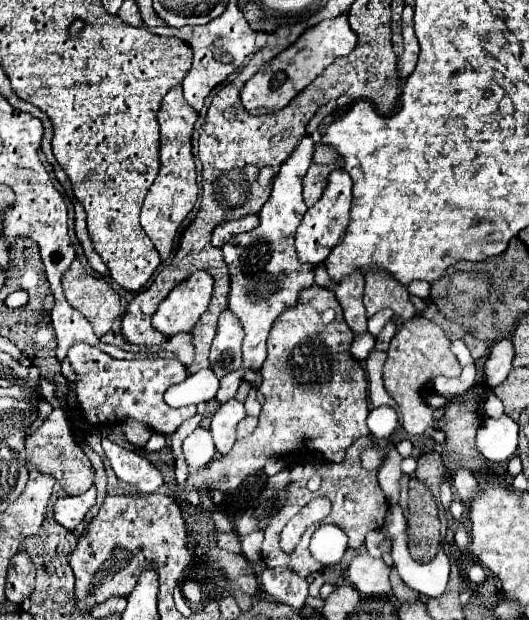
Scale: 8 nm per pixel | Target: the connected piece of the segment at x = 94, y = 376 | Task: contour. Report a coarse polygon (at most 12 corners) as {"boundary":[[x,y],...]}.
{"boundary":[[69,347],[89,423],[137,419],[171,435],[197,413],[163,393],[187,377],[179,359],[117,361]]}

